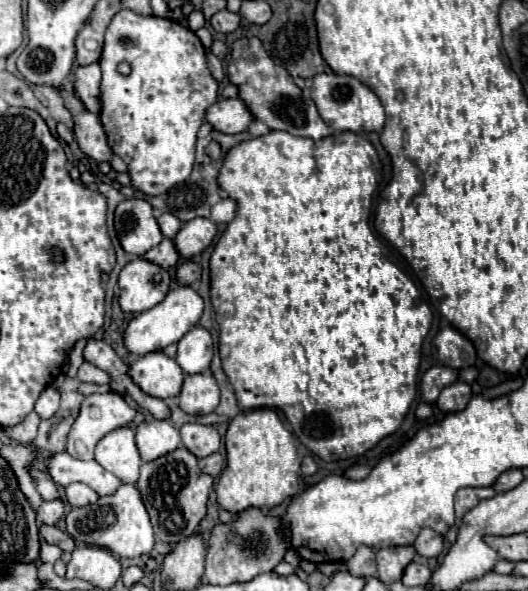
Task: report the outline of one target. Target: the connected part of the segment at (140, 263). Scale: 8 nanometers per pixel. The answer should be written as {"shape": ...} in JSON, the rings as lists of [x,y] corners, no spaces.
{"shape":[[[145,259],[127,263],[119,275],[119,307],[125,313],[141,313],[161,303],[169,291],[169,273]]]}

